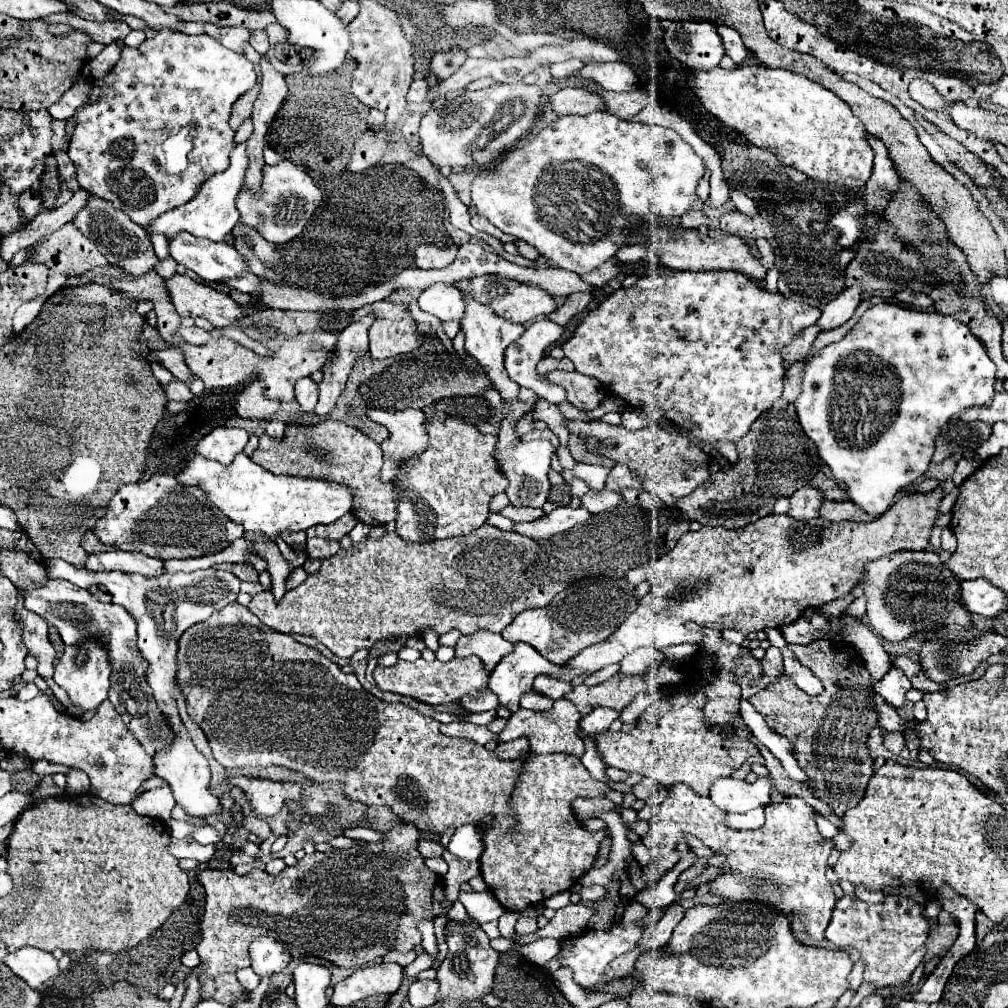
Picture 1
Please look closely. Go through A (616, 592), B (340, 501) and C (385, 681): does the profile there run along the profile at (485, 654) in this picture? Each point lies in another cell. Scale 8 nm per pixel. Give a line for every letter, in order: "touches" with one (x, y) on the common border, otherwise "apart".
A: touches (505, 639)
B: apart
C: touches (479, 660)

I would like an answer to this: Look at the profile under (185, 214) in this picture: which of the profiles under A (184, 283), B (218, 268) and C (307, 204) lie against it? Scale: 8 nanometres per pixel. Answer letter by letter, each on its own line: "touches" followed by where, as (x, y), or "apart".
A: apart
B: touches (195, 236)
C: touches (235, 204)

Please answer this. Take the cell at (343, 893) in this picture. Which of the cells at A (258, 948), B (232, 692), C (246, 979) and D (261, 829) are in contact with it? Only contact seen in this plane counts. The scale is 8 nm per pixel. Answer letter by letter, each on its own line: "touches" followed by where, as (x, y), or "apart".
A: touches (268, 937)
B: touches (413, 823)
C: touches (242, 968)
D: apart

